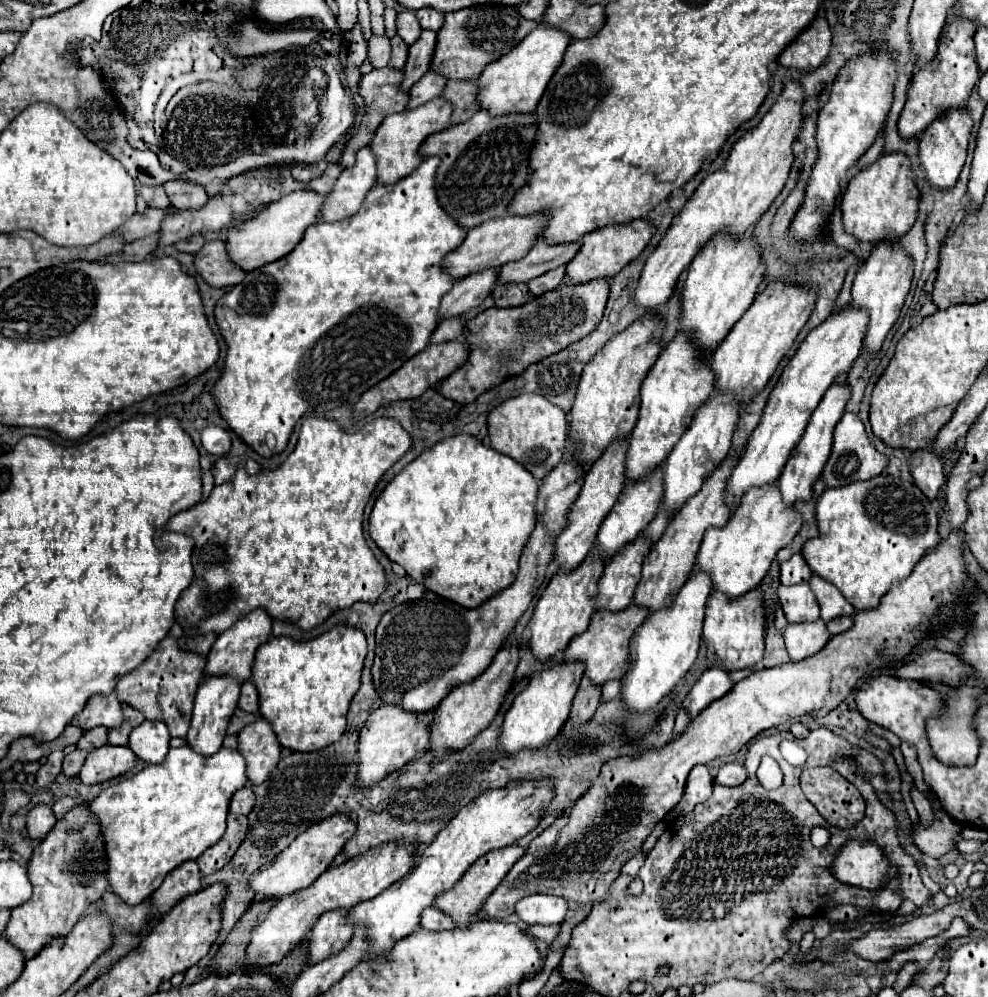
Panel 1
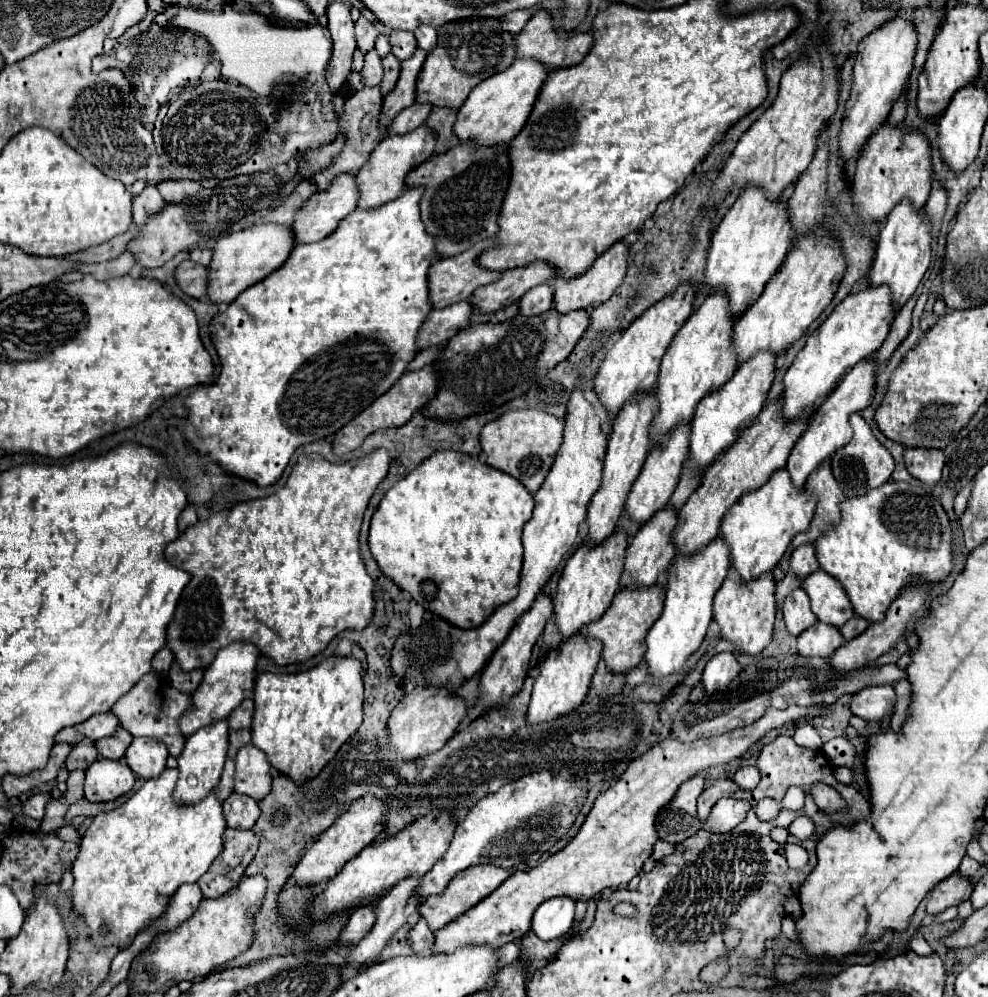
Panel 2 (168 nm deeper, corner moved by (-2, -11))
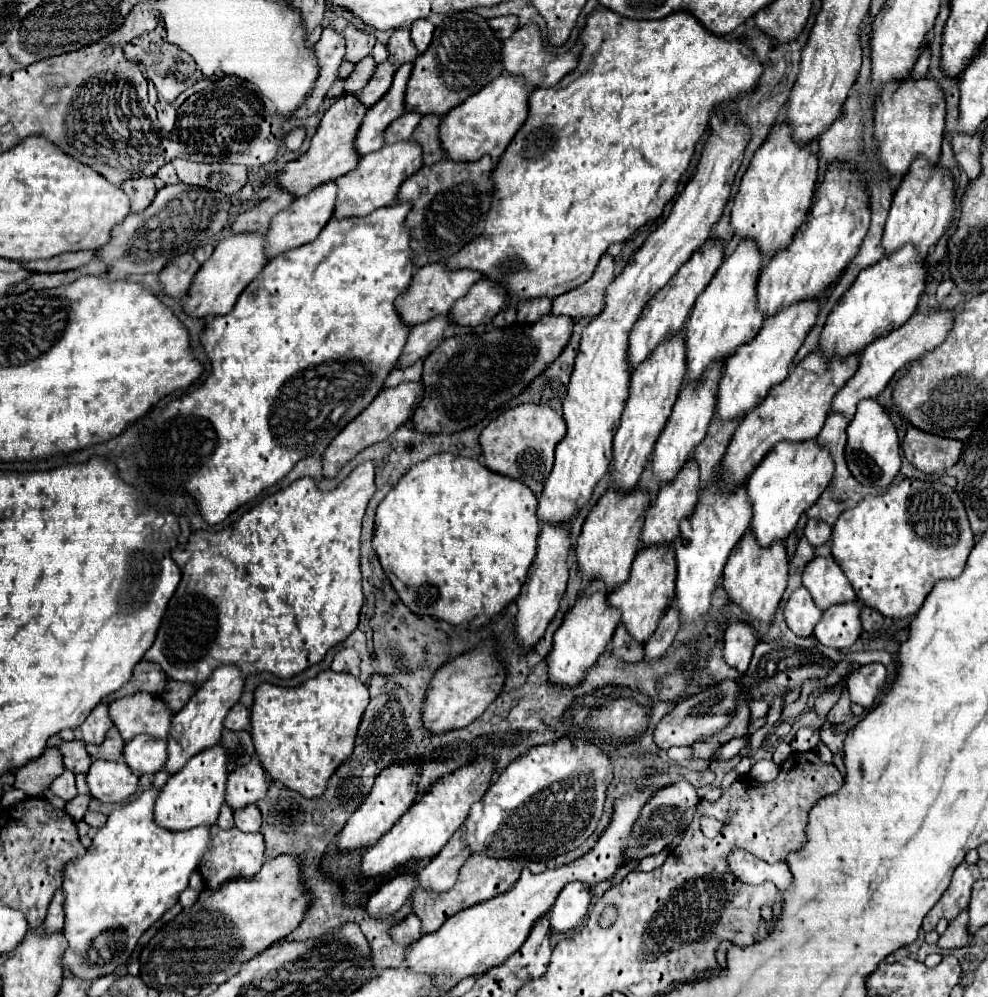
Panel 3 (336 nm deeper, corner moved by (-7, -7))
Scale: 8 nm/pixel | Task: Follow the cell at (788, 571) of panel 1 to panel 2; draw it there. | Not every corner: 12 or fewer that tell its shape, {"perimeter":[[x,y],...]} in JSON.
{"perimeter":[[814,545],[798,547],[790,571],[804,581],[818,569]]}

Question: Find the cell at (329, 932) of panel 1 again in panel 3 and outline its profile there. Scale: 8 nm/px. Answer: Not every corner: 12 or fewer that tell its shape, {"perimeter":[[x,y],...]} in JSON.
{"perimeter":[[415,873],[393,877],[367,901],[371,917],[393,915],[417,887]]}

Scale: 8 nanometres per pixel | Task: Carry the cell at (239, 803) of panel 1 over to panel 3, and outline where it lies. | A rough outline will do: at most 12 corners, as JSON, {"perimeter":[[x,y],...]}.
{"perimeter":[[257,805],[235,811],[235,827],[255,833],[261,827]]}

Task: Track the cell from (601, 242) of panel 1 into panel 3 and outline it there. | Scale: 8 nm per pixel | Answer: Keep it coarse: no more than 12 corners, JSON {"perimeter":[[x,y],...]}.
{"perimeter":[[603,255],[587,283],[553,299],[551,313],[599,315],[615,261]]}

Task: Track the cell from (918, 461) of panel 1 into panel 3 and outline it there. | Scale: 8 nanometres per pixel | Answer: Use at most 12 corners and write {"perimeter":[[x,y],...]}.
{"perimeter":[[913,425],[905,459],[923,473],[943,473],[959,461],[963,441]]}

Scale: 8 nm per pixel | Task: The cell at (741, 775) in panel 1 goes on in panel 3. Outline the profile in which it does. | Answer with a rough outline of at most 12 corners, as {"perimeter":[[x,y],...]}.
{"perimeter":[[771,759],[757,761],[749,777],[767,783],[779,775],[779,765]]}

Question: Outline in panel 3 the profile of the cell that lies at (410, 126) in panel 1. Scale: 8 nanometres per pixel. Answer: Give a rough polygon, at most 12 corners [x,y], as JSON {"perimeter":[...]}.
{"perimeter":[[411,141],[361,157],[335,181],[335,219],[393,205],[423,165]]}

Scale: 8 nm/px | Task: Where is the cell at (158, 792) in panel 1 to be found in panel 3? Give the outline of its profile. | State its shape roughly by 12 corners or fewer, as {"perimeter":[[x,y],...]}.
{"perimeter":[[117,807],[63,869],[63,971],[115,973],[177,901],[209,827]]}

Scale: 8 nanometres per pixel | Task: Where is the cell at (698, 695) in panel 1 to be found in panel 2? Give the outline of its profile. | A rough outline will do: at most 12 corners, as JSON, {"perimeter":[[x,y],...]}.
{"perimeter":[[718,653],[702,675],[706,695],[724,691],[740,673],[732,653]]}

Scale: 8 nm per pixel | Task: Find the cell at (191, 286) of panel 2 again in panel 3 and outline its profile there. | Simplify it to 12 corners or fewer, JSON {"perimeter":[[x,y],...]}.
{"perimeter":[[191,253],[173,257],[159,273],[165,295],[185,297],[199,263]]}

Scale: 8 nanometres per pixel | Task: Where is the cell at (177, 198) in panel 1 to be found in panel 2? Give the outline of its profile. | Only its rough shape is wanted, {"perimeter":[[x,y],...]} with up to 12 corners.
{"perimeter":[[162,181],[166,203],[182,203],[202,191],[198,181]]}

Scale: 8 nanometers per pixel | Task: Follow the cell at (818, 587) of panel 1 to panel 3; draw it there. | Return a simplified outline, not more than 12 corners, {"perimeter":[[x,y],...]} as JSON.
{"perimeter":[[815,557],[803,587],[815,605],[855,601],[855,591],[833,557]]}

